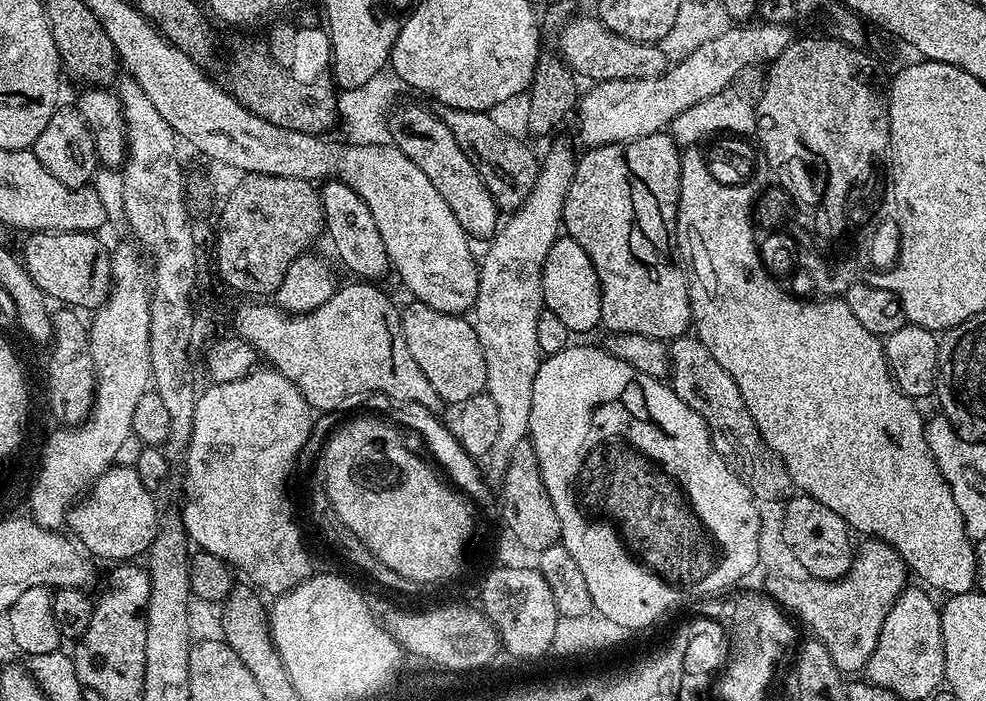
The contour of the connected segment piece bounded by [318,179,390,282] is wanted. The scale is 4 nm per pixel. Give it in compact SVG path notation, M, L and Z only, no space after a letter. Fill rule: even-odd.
M331 179L318 192L324 211L324 232L332 239L332 248L340 255L340 260L353 272L353 277L364 282L380 282L390 272L386 246L382 242L382 234L378 234L378 226L374 222L374 214L370 214L370 206L362 202L362 198L350 186L341 180Z

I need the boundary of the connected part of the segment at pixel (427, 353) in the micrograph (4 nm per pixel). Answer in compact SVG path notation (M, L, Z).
M419 302L403 309L400 329L418 370L426 374L430 386L438 390L445 405L459 406L466 398L474 398L486 389L486 358L482 358L482 342L478 342L471 319L460 314L446 314Z

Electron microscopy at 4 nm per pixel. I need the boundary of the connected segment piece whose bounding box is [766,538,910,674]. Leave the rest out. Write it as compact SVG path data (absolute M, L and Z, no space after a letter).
M868 538L863 542L848 573L837 580L816 579L809 584L794 584L780 575L769 575L766 580L768 595L824 643L842 674L863 673L867 669L874 646L878 646L878 634L882 634L882 622L910 580L907 564L886 541Z

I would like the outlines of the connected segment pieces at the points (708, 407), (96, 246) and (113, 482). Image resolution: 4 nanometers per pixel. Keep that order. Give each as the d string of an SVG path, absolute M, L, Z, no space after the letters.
M685 334L671 341L670 355L670 387L706 422L708 433L712 439L714 450L722 454L722 458L738 474L738 478L752 492L757 501L784 502L793 495L794 485L782 458L770 450L770 446L762 438L754 418L750 418L750 410L746 410L746 402L742 402L742 390L738 390L738 382L714 362L714 354L702 346L695 335Z
M33 232L25 235L24 269L44 292L45 297L61 300L64 306L80 310L83 304L99 306L112 288L112 258L99 235L90 232Z
M110 467L73 507L66 520L67 527L72 527L71 535L85 553L93 552L111 562L135 561L140 558L136 556L143 557L148 552L157 536L156 500L152 492L135 468Z

